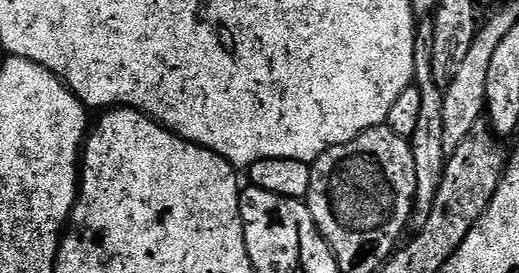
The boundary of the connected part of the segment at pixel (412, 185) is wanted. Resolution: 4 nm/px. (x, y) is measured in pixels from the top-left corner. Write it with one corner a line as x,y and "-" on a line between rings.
382,124
379,126
372,126
370,130
365,130
359,136
354,137
355,144
348,142
347,144
339,144
338,146
332,146
329,150
324,152
311,163
309,171
311,172
311,188
307,192
307,196
304,201
309,207
311,216
315,217
315,206
321,206
321,200
313,199
313,193
317,190
321,190
321,180
323,178
329,178
329,170
335,170
335,162
339,158
345,160
345,156
353,154
353,152
367,152
367,154
375,154
381,164
385,166
387,170
387,176
389,180
393,182
393,188
395,188
395,200
397,200
397,212
395,212
395,218
397,220
411,220
415,214
415,199
417,197
417,187
419,185
419,177
417,178
417,158
413,155
413,150
410,139
400,138
395,136
395,132
391,132
388,125

